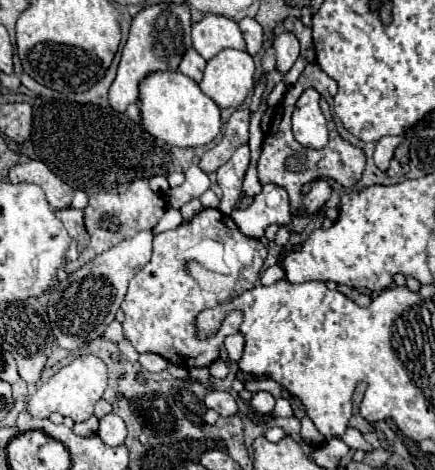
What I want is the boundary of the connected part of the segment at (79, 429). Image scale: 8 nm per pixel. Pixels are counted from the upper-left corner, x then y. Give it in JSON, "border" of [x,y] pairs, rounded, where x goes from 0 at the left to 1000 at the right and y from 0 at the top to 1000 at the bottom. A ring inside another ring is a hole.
{"border":[[[211,883],[202,894],[184,900],[172,900],[168,917],[172,923],[189,930],[211,928],[223,921],[228,911],[228,894]]]}

